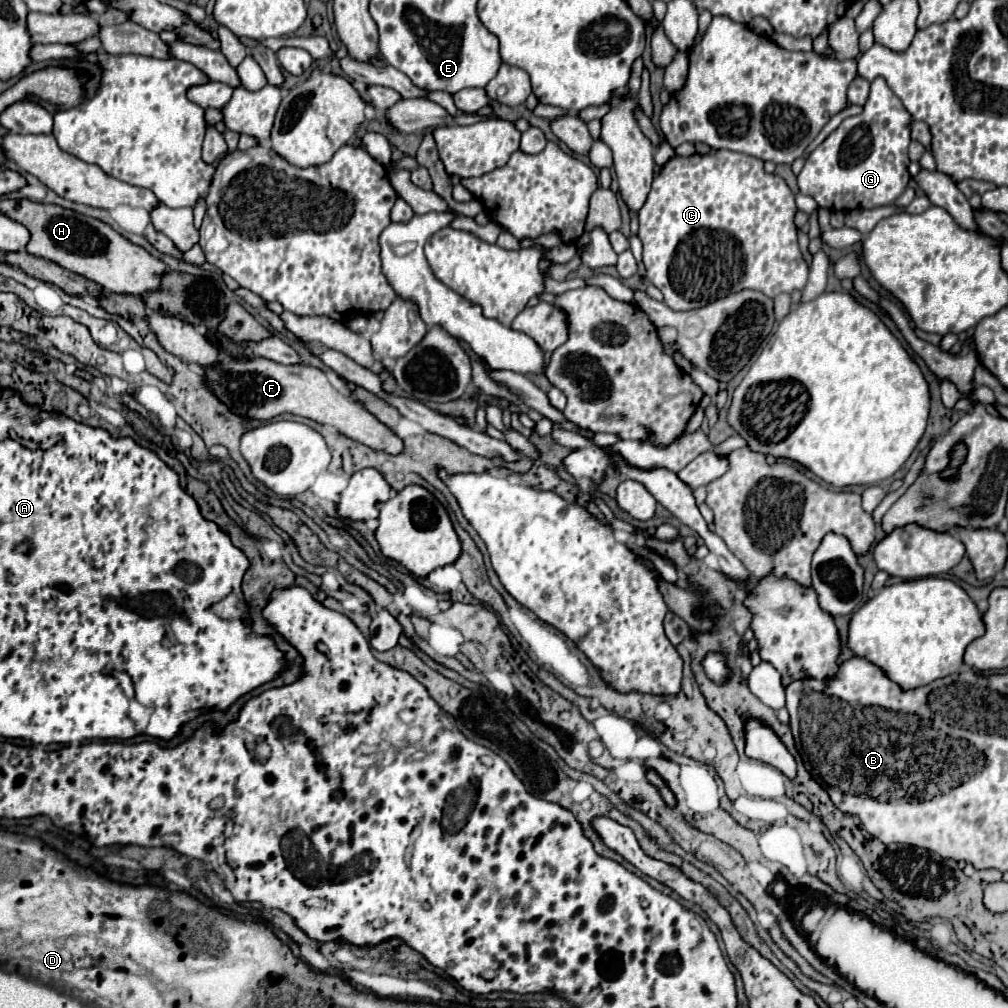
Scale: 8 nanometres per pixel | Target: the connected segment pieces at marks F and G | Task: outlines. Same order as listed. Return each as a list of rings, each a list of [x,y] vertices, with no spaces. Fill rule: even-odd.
[[[262,357],[248,361],[222,361],[216,367],[206,367],[204,377],[230,411],[254,419],[272,419],[280,413],[292,413],[312,419],[322,425],[336,427],[342,435],[368,445],[370,449],[384,451],[388,455],[400,455],[404,451],[402,439],[382,421],[378,421],[366,407],[354,401],[350,395],[338,393],[326,379],[326,375],[310,365],[280,365]]]
[[[878,77],[872,81],[864,111],[844,119],[840,127],[812,151],[798,175],[798,187],[804,195],[816,199],[818,207],[830,211],[892,205],[910,181],[908,145],[910,113],[906,113],[902,101],[890,91],[886,81]]]

